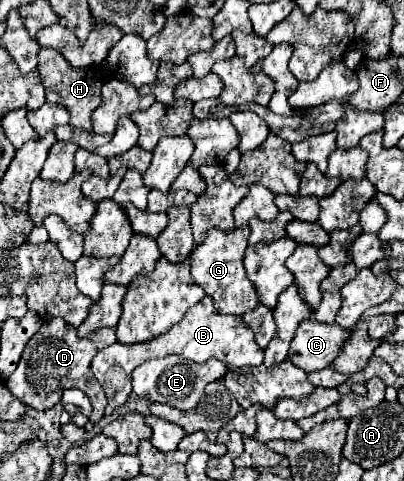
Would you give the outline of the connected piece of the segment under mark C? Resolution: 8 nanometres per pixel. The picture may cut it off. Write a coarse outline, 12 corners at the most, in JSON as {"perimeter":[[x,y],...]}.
{"perimeter":[[298,325],[288,359],[306,373],[332,365],[352,329]]}

